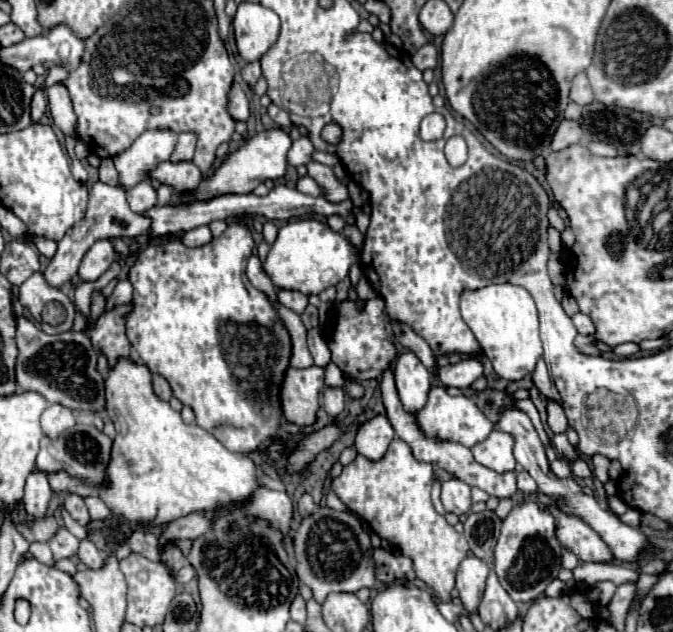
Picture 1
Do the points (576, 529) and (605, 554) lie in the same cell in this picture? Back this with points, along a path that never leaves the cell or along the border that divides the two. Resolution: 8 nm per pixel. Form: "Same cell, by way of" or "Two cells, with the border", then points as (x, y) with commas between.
Same cell, by way of (590, 533)

